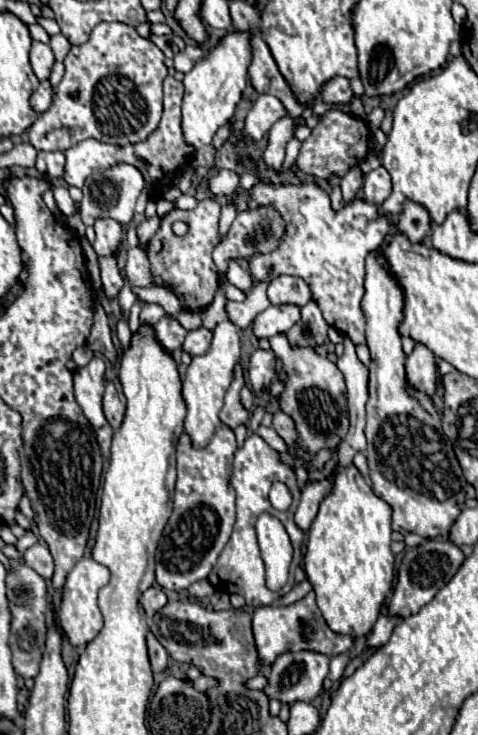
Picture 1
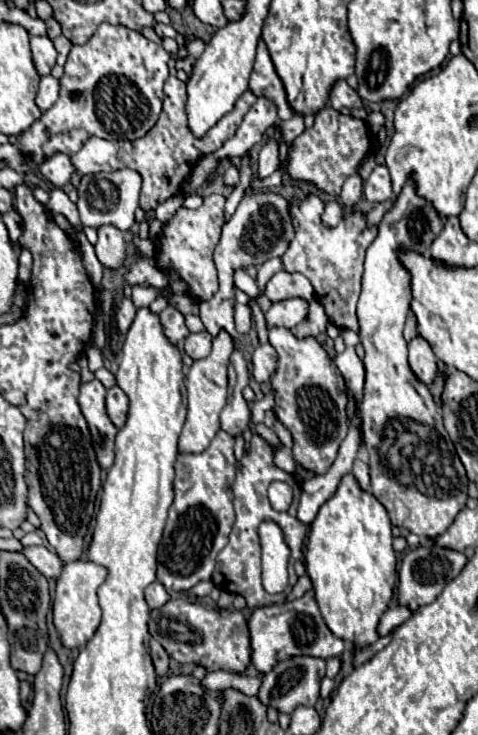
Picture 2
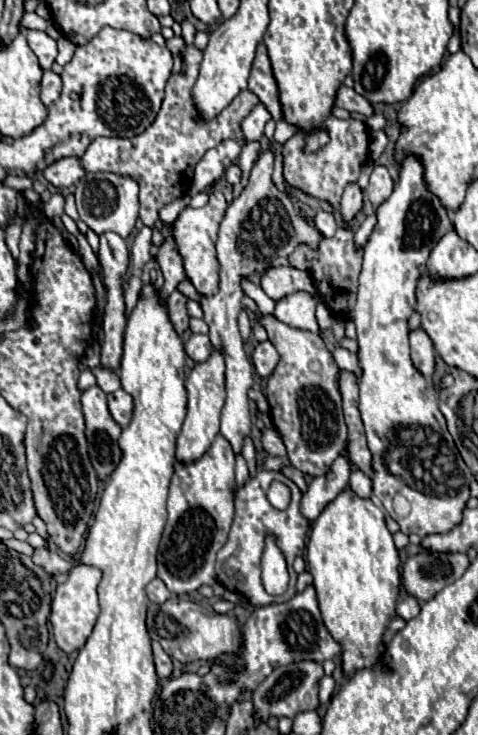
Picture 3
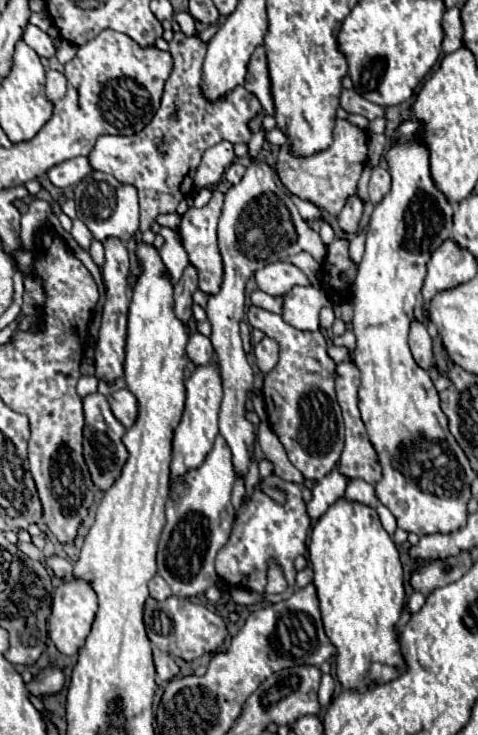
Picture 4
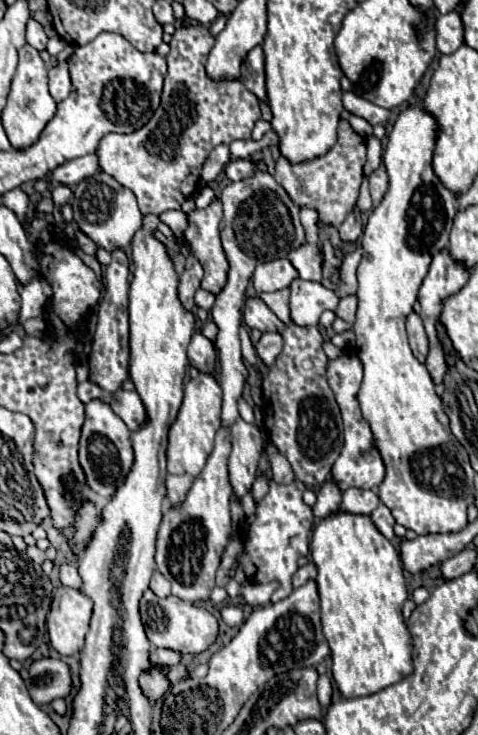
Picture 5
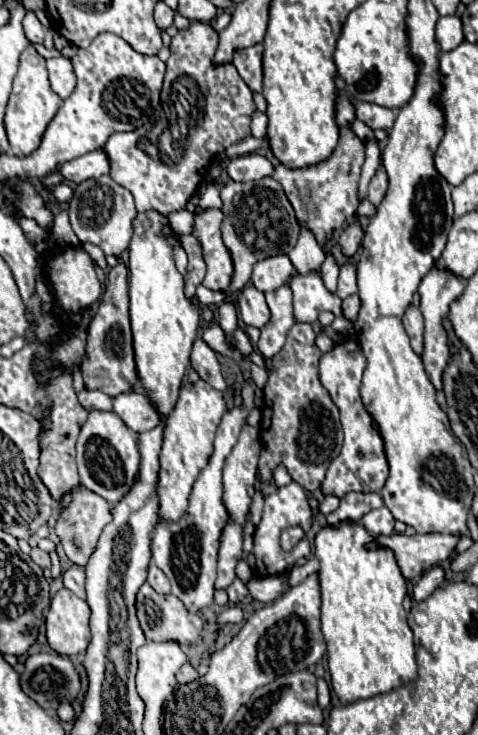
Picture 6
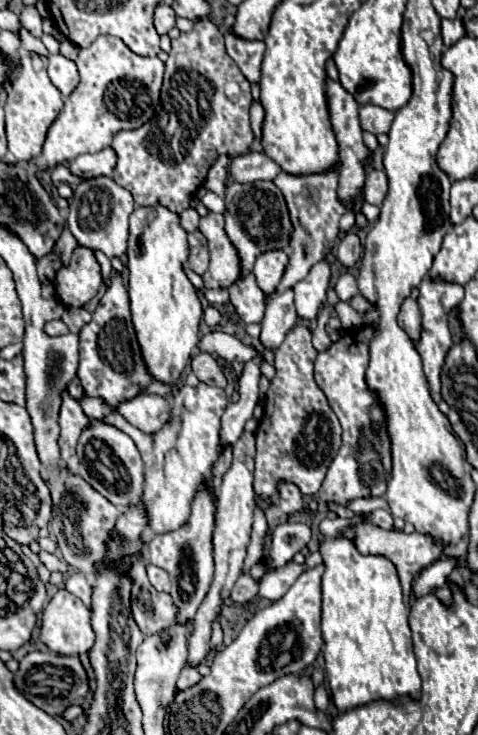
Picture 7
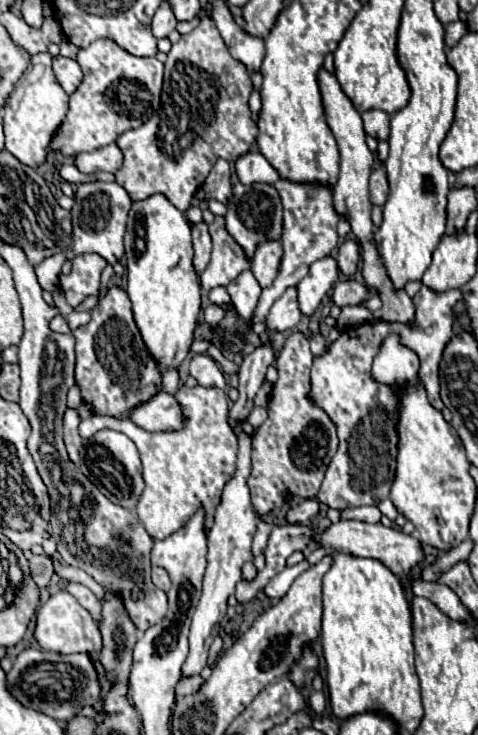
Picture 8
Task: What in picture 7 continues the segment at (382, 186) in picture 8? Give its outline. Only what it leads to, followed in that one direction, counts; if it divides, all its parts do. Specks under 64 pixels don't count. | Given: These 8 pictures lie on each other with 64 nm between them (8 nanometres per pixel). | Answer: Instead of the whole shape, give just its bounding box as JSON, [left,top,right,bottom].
[364,170,388,206]

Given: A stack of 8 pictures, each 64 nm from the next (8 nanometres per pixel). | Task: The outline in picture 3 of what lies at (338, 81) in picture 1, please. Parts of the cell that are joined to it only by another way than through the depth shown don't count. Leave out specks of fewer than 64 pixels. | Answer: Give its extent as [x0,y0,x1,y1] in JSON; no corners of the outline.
[336,86,374,116]

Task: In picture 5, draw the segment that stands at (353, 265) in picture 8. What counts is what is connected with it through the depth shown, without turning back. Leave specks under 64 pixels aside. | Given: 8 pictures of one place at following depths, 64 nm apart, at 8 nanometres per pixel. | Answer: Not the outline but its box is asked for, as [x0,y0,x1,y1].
[338,208,362,242]

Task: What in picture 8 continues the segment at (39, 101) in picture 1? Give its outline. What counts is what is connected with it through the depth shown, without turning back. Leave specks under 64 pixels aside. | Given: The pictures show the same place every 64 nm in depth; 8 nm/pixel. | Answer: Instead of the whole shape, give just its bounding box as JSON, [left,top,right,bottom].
[54,56,82,94]

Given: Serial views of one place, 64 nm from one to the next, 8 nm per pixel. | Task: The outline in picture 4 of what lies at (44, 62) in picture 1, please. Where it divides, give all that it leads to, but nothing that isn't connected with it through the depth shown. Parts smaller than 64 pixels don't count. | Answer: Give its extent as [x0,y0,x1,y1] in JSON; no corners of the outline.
[24,24,54,58]

